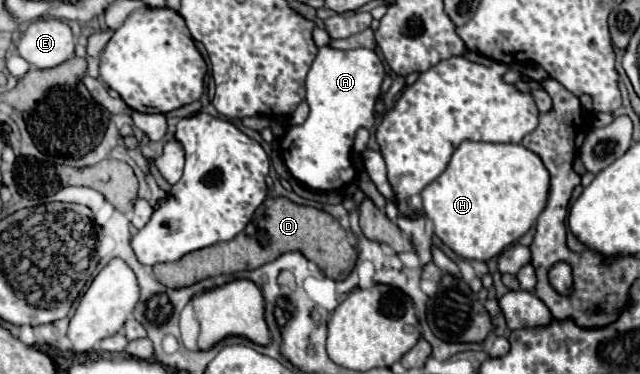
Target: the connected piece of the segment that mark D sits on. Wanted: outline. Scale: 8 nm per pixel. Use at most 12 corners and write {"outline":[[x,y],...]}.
{"outline":[[268,198],[244,234],[172,264],[166,288],[256,270],[284,252],[316,262],[332,280],[358,258],[336,218]]}

